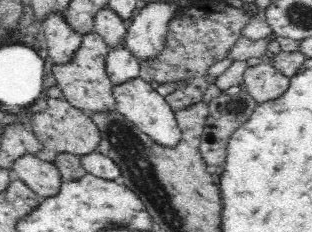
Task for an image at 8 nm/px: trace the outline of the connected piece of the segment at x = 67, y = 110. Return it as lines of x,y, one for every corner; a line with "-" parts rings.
56,85
46,91
46,109
32,115
31,131
42,144
42,149
36,153
36,157
42,161
54,164
62,153
70,153
80,157
98,152
102,136
98,126
92,121
90,113
76,109
69,104
62,90

